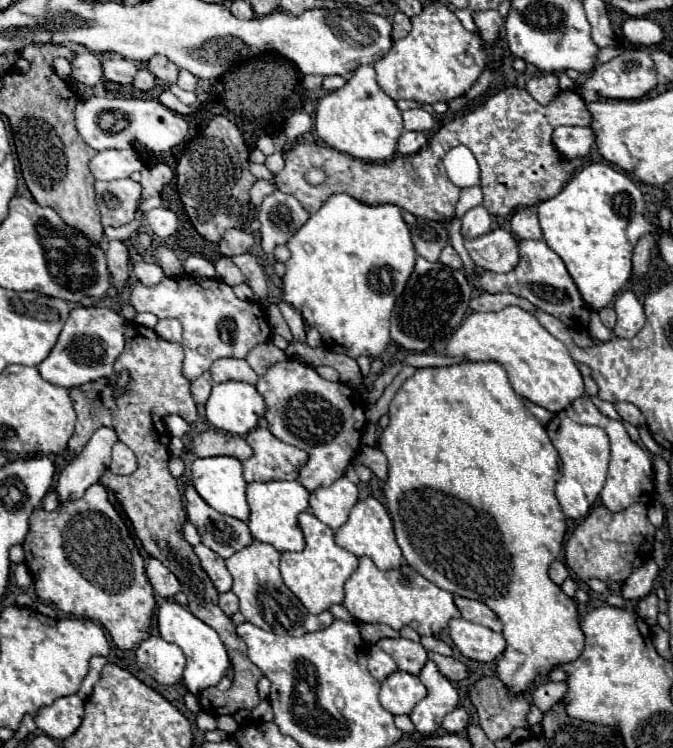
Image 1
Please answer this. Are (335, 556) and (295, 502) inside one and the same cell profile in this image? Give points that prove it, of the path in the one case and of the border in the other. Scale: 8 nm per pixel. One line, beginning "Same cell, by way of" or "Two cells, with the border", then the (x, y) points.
Two cells, with the border (280, 552), (303, 551), (303, 549), (305, 548), (305, 538), (303, 532), (301, 531), (301, 528), (299, 527), (298, 516), (303, 511), (309, 509)

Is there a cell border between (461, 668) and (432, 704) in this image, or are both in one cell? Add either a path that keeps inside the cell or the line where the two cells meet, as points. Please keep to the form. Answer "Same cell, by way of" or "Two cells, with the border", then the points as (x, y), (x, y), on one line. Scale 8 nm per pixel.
Two cells, with the border (428, 659), (432, 659), (437, 664), (439, 671), (441, 671), (441, 673), (449, 681), (455, 683)

